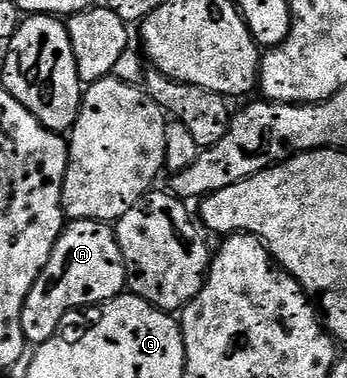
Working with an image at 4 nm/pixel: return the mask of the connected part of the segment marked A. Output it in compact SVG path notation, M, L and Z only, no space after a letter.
M100 219L67 222L52 249L52 257L48 257L48 265L44 265L36 285L32 285L22 310L20 325L27 344L48 341L70 311L80 311L83 307L114 299L126 290L126 266L115 228Z

